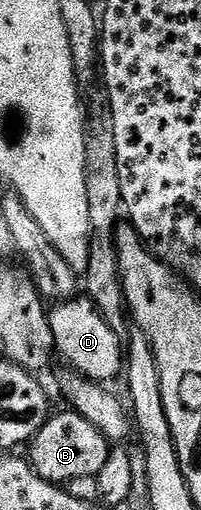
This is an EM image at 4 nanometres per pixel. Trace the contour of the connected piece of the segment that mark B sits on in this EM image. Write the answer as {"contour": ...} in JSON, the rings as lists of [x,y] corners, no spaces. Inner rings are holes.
{"contour":[[[64,410],[61,416],[53,415],[30,441],[30,463],[32,469],[51,484],[67,485],[74,478],[95,476],[106,464],[110,451],[110,442],[86,418],[76,412]]]}

